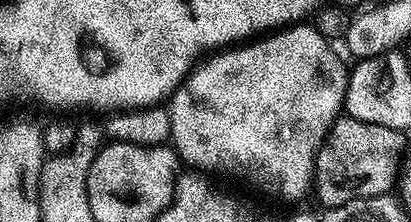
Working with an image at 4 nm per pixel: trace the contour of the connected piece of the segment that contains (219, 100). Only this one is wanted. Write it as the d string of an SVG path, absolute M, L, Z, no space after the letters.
M287 26L282 30L272 31L262 38L252 39L242 46L232 46L226 50L216 51L208 55L206 59L195 65L189 75L184 78L182 84L171 93L169 97L169 111L171 114L171 139L175 155L180 161L188 164L188 169L199 174L211 174L207 172L224 172L227 176L240 176L248 180L255 188L264 188L269 195L284 196L287 200L299 200L303 195L310 193L315 178L315 156L319 147L323 145L323 139L327 137L328 130L333 122L338 120L344 111L343 99L347 93L348 69L343 69L339 56L334 52L332 45L313 26Z

